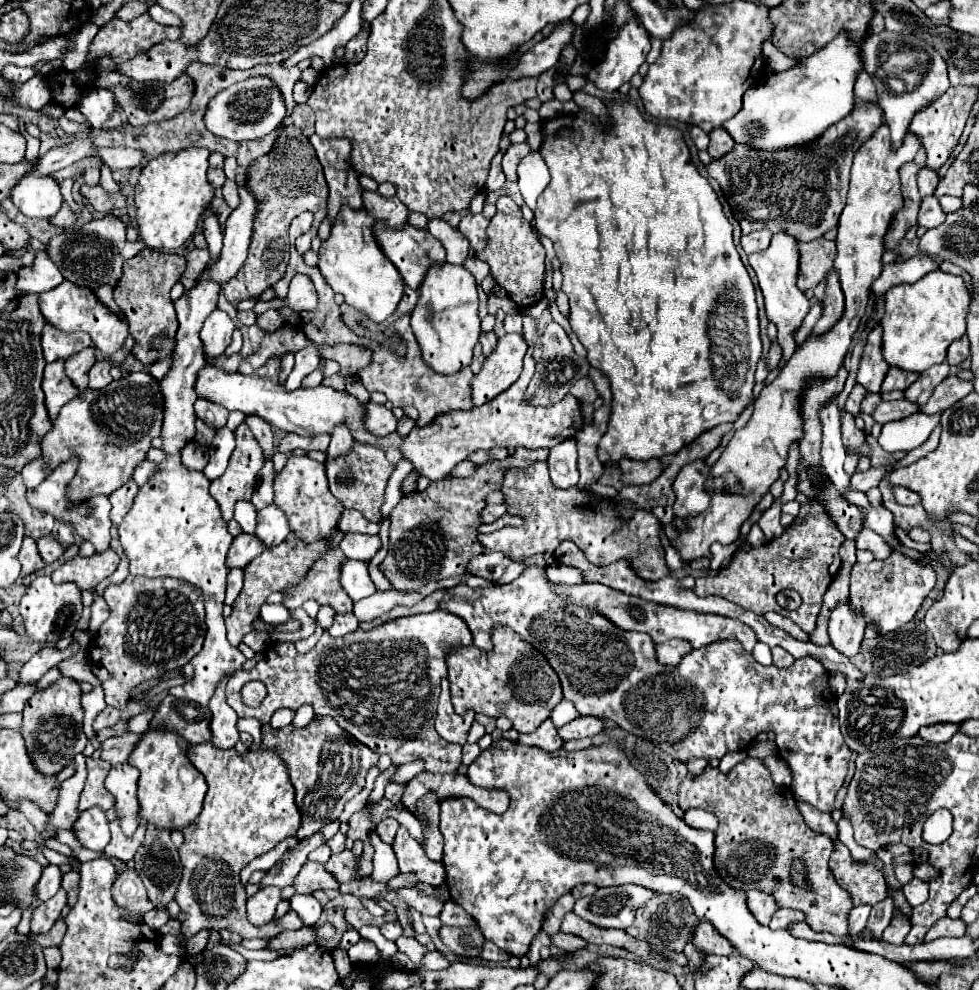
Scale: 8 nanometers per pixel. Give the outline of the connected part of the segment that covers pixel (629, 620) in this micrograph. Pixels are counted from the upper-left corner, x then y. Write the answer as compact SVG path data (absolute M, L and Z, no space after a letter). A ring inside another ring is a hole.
M600 583L562 585L562 589L564 589L562 593L566 593L566 597L570 597L570 601L578 601L578 605L598 605L598 611L604 613L606 617L610 617L610 621L614 621L620 629L650 633L656 643L662 643L664 639L676 639L678 637L678 639L688 639L694 649L700 649L700 647L708 647L714 641L736 639L744 645L746 653L752 653L754 645L758 643L756 633L748 625L744 625L740 621L734 621L730 617L720 617L720 615L710 615L710 613L704 615L704 613L682 611L682 609L674 609L674 607L668 607L668 605L642 601L640 597L626 595L622 591L610 589L610 587L600 585Z

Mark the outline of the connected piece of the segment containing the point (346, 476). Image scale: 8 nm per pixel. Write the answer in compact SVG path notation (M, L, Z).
M354 445L354 453L350 457L340 457L338 461L326 463L326 475L330 481L332 495L346 507L360 511L368 521L380 521L380 507L384 503L384 489L388 477L392 473L392 465L380 449L370 449L370 445Z

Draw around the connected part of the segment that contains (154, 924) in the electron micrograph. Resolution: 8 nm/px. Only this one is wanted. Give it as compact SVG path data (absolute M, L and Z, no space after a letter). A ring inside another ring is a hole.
M152 909L152 911L148 911L148 913L144 915L144 921L146 921L152 929L156 929L156 931L158 931L168 919L170 919L170 915L168 915L166 909Z

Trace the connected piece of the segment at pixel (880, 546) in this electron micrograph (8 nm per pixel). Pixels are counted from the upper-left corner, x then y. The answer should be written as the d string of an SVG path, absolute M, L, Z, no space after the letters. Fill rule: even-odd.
M862 527L862 531L860 531L858 537L856 537L856 543L858 543L858 549L868 549L868 551L872 551L876 559L886 559L886 557L890 557L890 553L892 553L892 549L888 547L888 543L886 543L878 533L874 533L874 531L868 529L868 527Z

